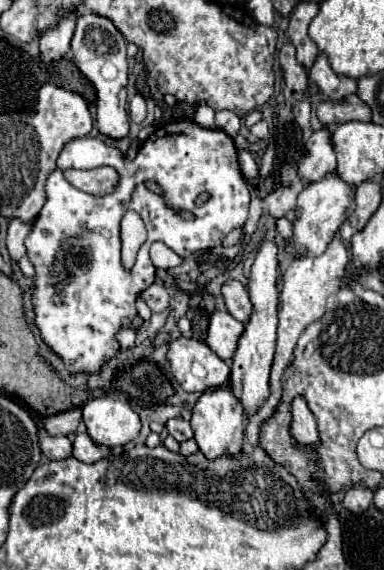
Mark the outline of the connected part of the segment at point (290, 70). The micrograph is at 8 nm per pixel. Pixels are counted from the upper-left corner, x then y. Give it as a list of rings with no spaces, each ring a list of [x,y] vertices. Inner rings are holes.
[[[291,42],[283,44],[283,48],[279,52],[279,62],[281,62],[281,68],[283,68],[285,86],[291,92],[305,92],[307,90],[305,80],[309,80],[307,78],[307,70],[297,64],[297,60],[295,60],[295,46]]]

